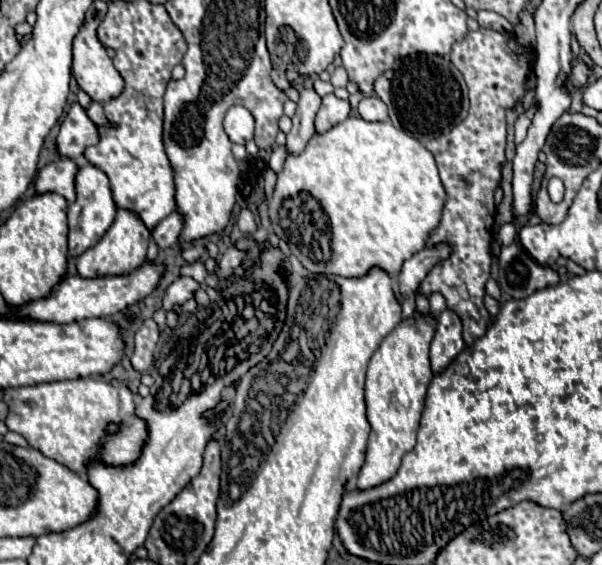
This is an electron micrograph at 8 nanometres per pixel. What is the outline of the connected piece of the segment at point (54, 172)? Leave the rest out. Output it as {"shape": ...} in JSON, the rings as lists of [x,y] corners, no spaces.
{"shape":[[[70,158],[50,162],[38,172],[36,192],[58,192],[68,202],[74,202],[76,200],[76,188],[74,188],[76,172],[78,172],[78,164]]]}

